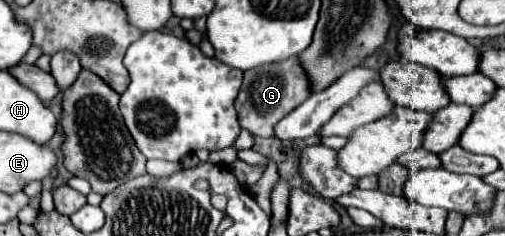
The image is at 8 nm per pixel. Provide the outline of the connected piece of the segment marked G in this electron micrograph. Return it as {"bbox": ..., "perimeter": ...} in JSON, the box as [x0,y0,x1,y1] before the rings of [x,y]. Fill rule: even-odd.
{"bbox":[236,58,310,136],"perimeter":[[[290,58],[280,64],[268,64],[264,68],[244,72],[244,82],[236,98],[236,112],[240,126],[250,130],[254,136],[274,136],[274,124],[282,116],[290,114],[298,104],[310,96],[306,74],[298,64],[298,58]]]}

